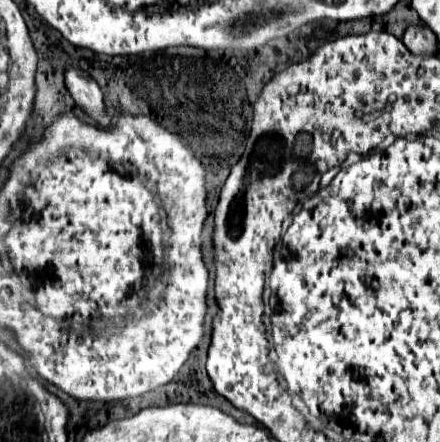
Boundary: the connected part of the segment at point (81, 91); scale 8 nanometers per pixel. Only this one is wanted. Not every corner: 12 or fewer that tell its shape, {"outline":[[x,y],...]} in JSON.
{"outline":[[69,68],[67,90],[101,128],[111,126],[99,84],[87,72]]}

